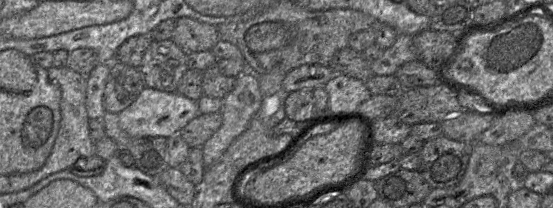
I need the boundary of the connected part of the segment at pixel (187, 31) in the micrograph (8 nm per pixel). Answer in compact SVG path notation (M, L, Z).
M188 17L174 21L171 40L185 53L211 51L220 41L217 26Z

